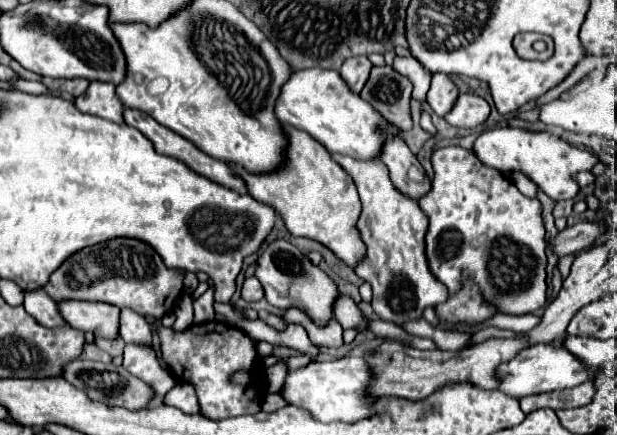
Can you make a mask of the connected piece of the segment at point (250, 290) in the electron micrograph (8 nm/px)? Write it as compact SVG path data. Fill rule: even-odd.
M249 277L249 279L243 281L241 297L243 297L245 301L259 301L259 299L263 299L263 287L261 287L261 283L257 281L257 277Z

